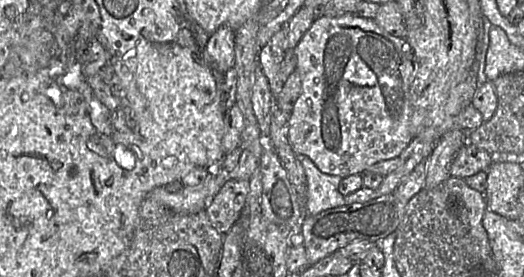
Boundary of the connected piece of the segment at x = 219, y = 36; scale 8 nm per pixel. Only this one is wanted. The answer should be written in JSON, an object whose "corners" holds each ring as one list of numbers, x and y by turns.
{"corners":[[223,25,210,35,203,56,213,69,225,74,235,65,234,47,235,31]]}

